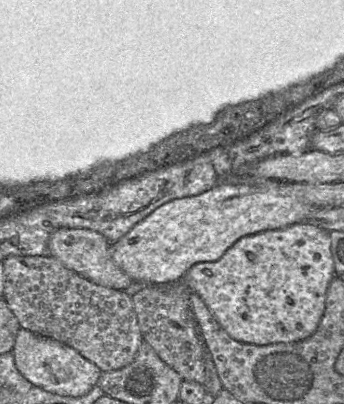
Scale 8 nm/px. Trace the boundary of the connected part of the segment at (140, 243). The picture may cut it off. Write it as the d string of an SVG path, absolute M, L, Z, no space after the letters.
M219 182L205 193L175 199L158 207L122 238L111 243L112 259L133 282L172 284L181 281L193 265L219 260L231 246L245 236L307 223L311 210L319 207L307 204L306 188L302 184L285 184L279 189L267 189L248 184L230 185Z

